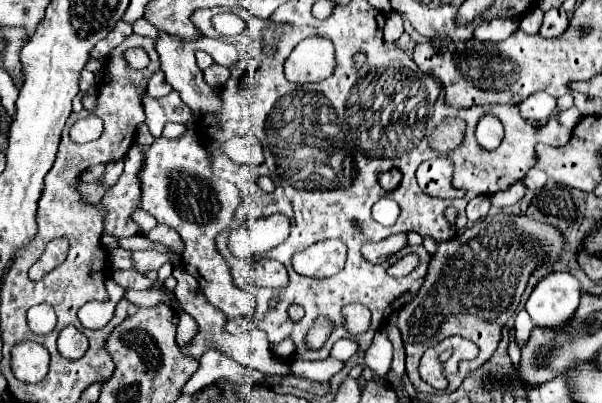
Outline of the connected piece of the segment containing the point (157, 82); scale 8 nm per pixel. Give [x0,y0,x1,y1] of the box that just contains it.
[148,70,172,98]

